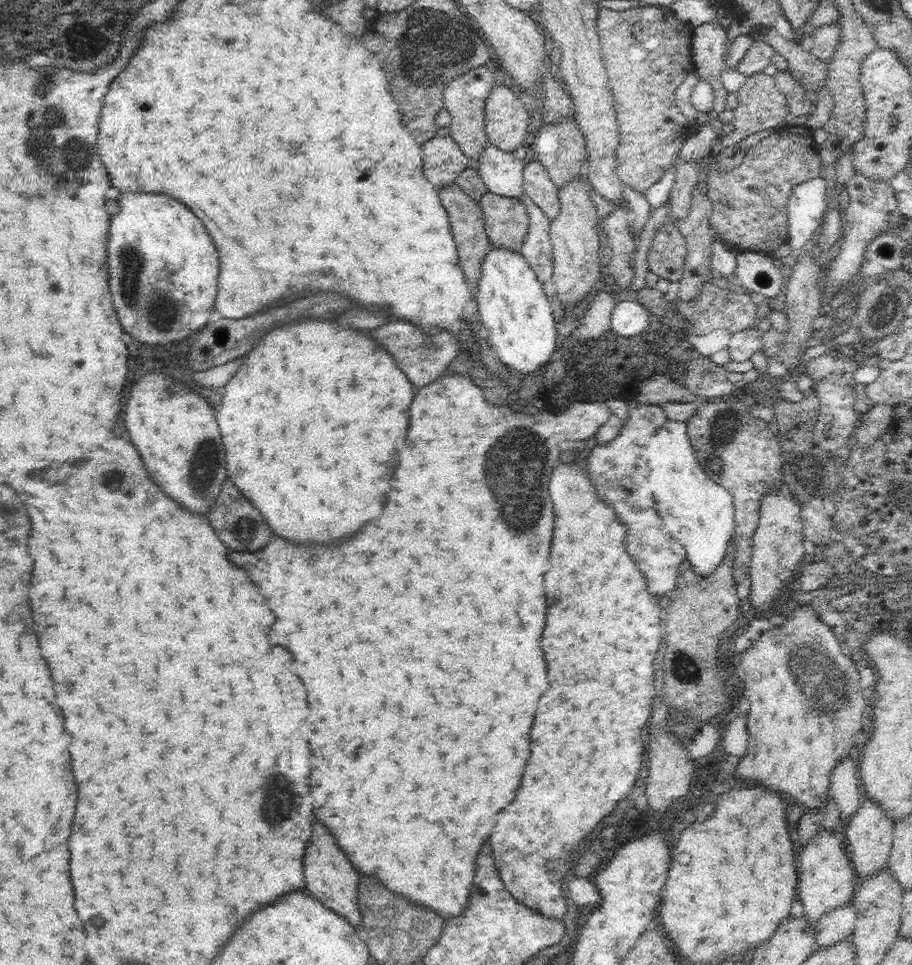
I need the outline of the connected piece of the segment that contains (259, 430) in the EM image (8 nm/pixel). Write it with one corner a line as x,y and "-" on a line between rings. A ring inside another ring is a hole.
306,320
306,324
279,326
270,332
250,354
243,357
242,366
233,374
228,384
221,389
222,406
216,410
216,420
227,454
227,476
236,488
256,507
269,527
278,536
294,542
294,544
332,544
360,532
366,522
376,520
386,502
386,490
392,478
392,454
396,448
404,444
408,432
408,408
414,398
414,388
404,376
404,372
396,366
394,357
380,346
369,334
370,329
354,330
338,328
336,322
328,320

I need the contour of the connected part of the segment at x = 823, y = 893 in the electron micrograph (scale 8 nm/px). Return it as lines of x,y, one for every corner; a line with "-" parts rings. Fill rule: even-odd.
820,830
819,835
813,840
804,843
798,868
798,880
798,894
803,906
803,914
814,927
827,912
842,908
853,898
858,882
855,867
851,864
850,855
846,851
846,843
838,840
835,830
833,832

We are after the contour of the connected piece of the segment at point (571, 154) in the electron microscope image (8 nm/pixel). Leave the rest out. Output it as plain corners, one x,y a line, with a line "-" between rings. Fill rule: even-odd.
574,116
561,118
559,122
544,123
540,130
535,133
535,138
530,142
530,158
540,161
548,171
556,188
564,188
573,178
580,178
585,147
585,139
582,129

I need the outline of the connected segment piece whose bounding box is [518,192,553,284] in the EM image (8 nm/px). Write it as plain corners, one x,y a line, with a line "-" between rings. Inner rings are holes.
525,192
521,194
520,201
527,206
529,227
518,252
536,273
538,281
546,284
553,280
553,246
549,237
551,221

